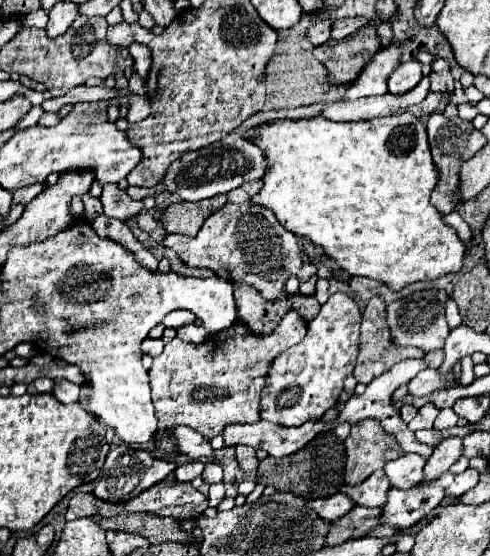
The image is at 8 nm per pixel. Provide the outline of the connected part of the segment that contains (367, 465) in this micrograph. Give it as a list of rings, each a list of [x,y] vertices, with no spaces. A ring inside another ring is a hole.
[[[373,418],[351,426],[351,434],[345,438],[345,448],[345,484],[349,486],[355,486],[371,476],[371,472],[381,470],[385,462],[403,456],[397,440],[393,440],[393,436],[389,436]]]

